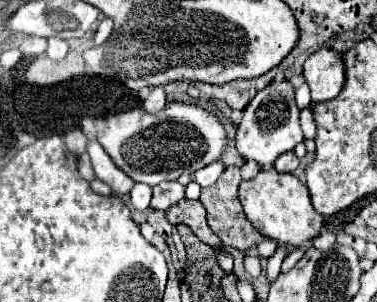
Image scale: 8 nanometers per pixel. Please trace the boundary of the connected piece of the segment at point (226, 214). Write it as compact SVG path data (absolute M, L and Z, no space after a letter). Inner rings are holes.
M229 166L213 186L201 189L199 200L206 209L209 228L221 238L221 242L225 246L231 246L231 248L237 248L237 250L247 250L247 246L259 244L263 236L245 218L245 212L243 212L243 206L241 206L239 194L237 194L239 184L241 184L240 168ZM239 238L241 238L241 242L239 242Z

